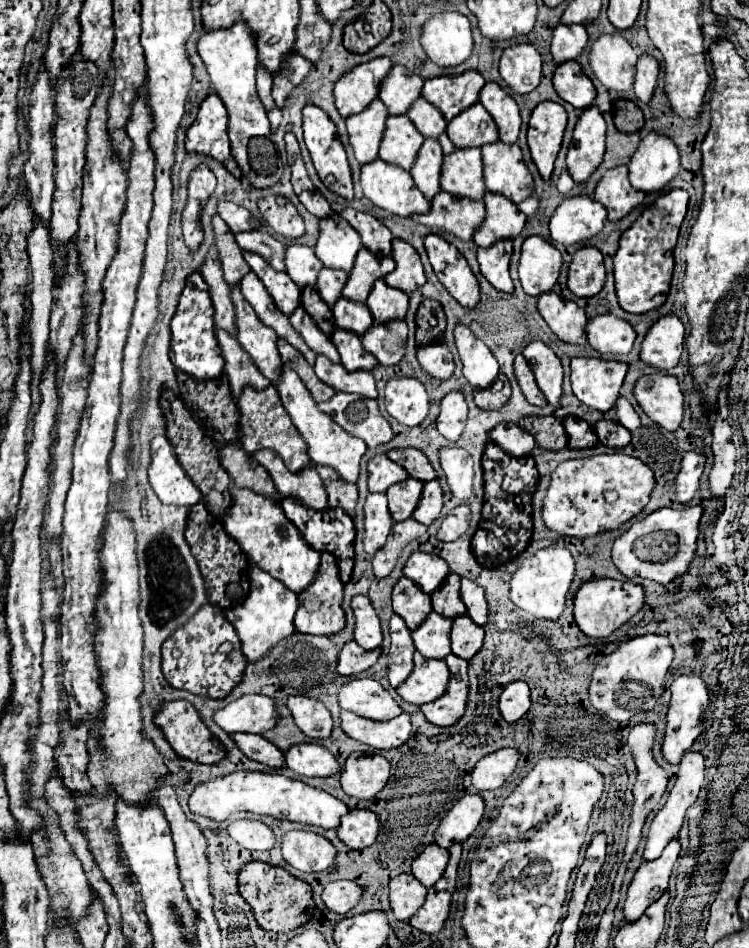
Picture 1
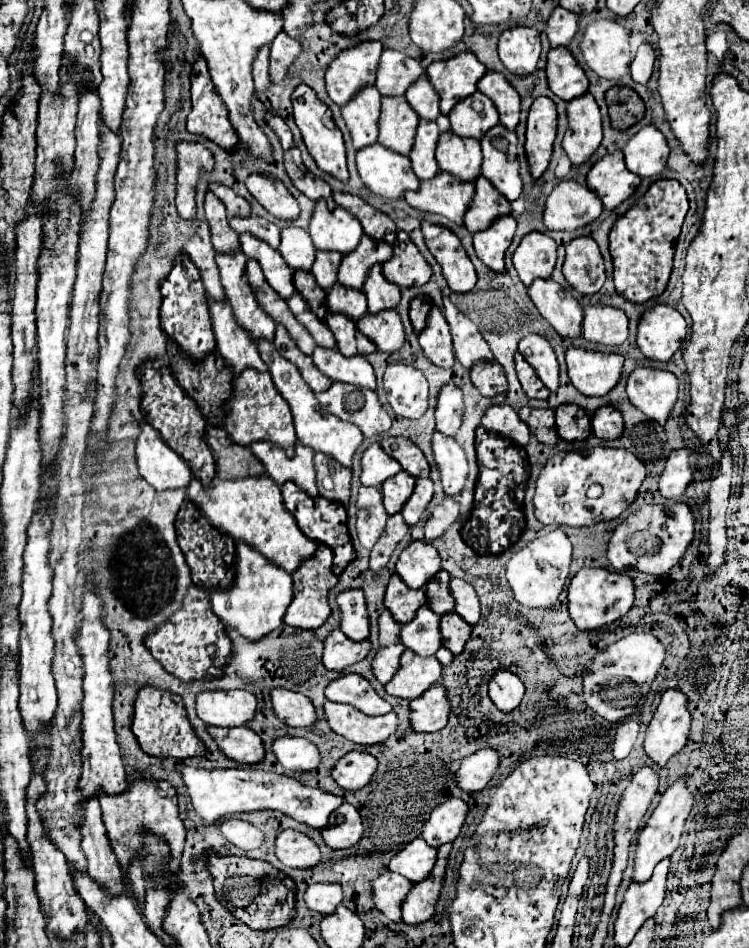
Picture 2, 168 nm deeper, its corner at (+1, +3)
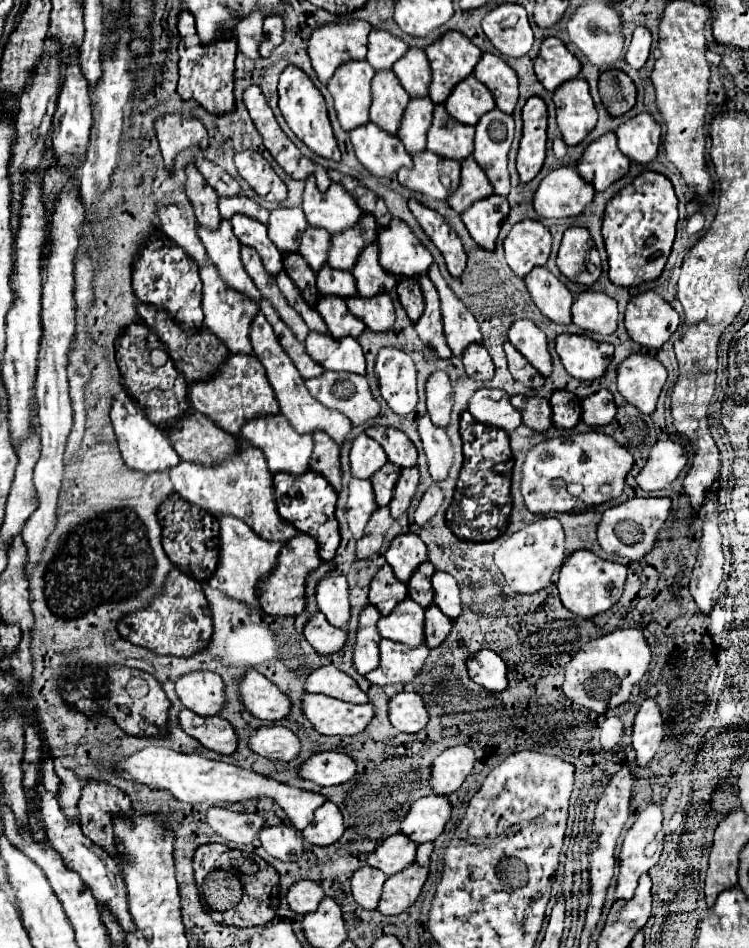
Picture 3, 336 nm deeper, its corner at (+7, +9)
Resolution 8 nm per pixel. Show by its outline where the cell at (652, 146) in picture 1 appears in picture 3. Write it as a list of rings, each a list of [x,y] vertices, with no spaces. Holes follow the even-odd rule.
[[[639,113],[633,119],[619,125],[617,143],[619,149],[629,155],[629,159],[637,163],[649,163],[657,157],[659,141],[661,141],[661,127],[649,113]]]

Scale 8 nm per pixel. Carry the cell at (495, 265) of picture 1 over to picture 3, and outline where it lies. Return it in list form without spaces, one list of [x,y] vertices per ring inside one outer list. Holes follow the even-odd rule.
[[[489,195],[487,199],[475,201],[461,213],[461,219],[471,237],[487,251],[493,251],[503,219],[509,215],[509,201],[501,195]]]

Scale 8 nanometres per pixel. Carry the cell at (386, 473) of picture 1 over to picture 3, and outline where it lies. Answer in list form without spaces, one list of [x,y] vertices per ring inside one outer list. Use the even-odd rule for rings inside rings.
[[[365,433],[357,435],[351,445],[351,475],[357,479],[369,479],[377,469],[387,463],[385,451],[375,443],[375,439],[367,437]]]

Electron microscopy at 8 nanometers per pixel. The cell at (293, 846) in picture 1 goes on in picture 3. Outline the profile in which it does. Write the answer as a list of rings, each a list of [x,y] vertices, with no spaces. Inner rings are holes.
[[[263,827],[259,841],[263,849],[279,861],[297,861],[303,855],[303,839],[293,827]]]

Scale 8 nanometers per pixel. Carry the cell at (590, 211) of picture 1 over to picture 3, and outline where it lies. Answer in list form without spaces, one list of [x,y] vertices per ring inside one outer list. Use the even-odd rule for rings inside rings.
[[[571,167],[553,169],[539,185],[533,205],[541,217],[575,217],[591,203],[595,187]]]

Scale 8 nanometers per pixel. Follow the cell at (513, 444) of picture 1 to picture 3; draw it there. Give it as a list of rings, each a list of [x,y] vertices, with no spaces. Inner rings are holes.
[[[477,389],[469,399],[471,415],[485,425],[513,431],[521,425],[519,411],[509,403],[509,395],[501,389]]]

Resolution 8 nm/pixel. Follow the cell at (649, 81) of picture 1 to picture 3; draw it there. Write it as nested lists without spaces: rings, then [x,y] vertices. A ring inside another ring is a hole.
[[[637,27],[635,33],[633,33],[633,39],[631,39],[631,45],[629,45],[629,51],[625,55],[627,63],[633,67],[633,69],[641,69],[649,57],[649,51],[651,51],[651,43],[653,43],[653,37],[651,37],[651,31],[647,27]]]

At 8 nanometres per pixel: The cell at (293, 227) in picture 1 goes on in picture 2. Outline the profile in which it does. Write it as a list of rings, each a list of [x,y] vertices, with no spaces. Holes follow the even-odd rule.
[[[251,175],[247,179],[247,189],[273,217],[287,221],[295,221],[299,217],[297,201],[277,177]]]

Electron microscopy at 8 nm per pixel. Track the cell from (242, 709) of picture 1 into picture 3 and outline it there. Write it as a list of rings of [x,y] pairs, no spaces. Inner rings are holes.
[[[189,671],[175,681],[179,701],[197,715],[219,715],[225,703],[223,689],[223,679],[213,671]]]

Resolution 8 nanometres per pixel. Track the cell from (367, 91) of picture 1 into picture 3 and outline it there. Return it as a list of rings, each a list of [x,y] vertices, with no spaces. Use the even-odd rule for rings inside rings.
[[[357,19],[349,23],[329,23],[311,33],[307,53],[321,83],[327,83],[341,63],[365,59],[369,31],[371,25]]]

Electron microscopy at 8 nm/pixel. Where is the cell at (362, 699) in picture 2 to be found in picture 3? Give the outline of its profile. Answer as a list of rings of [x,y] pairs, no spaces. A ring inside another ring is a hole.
[[[325,665],[315,669],[307,679],[303,689],[307,693],[323,693],[327,697],[335,697],[349,703],[369,703],[367,695],[357,687],[349,675],[339,671],[335,665]]]

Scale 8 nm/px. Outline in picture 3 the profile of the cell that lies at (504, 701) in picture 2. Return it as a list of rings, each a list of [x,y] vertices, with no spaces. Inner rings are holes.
[[[481,649],[469,655],[467,671],[475,683],[483,685],[493,693],[503,691],[507,687],[507,667],[503,659],[491,649]]]

